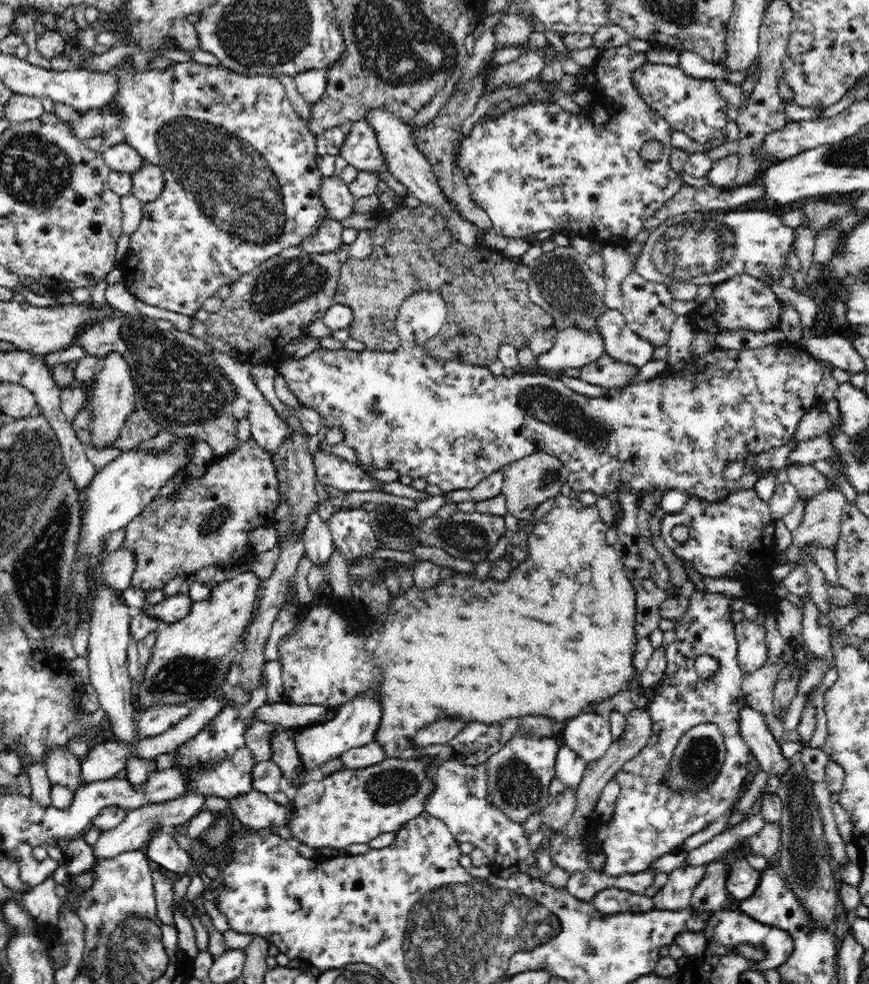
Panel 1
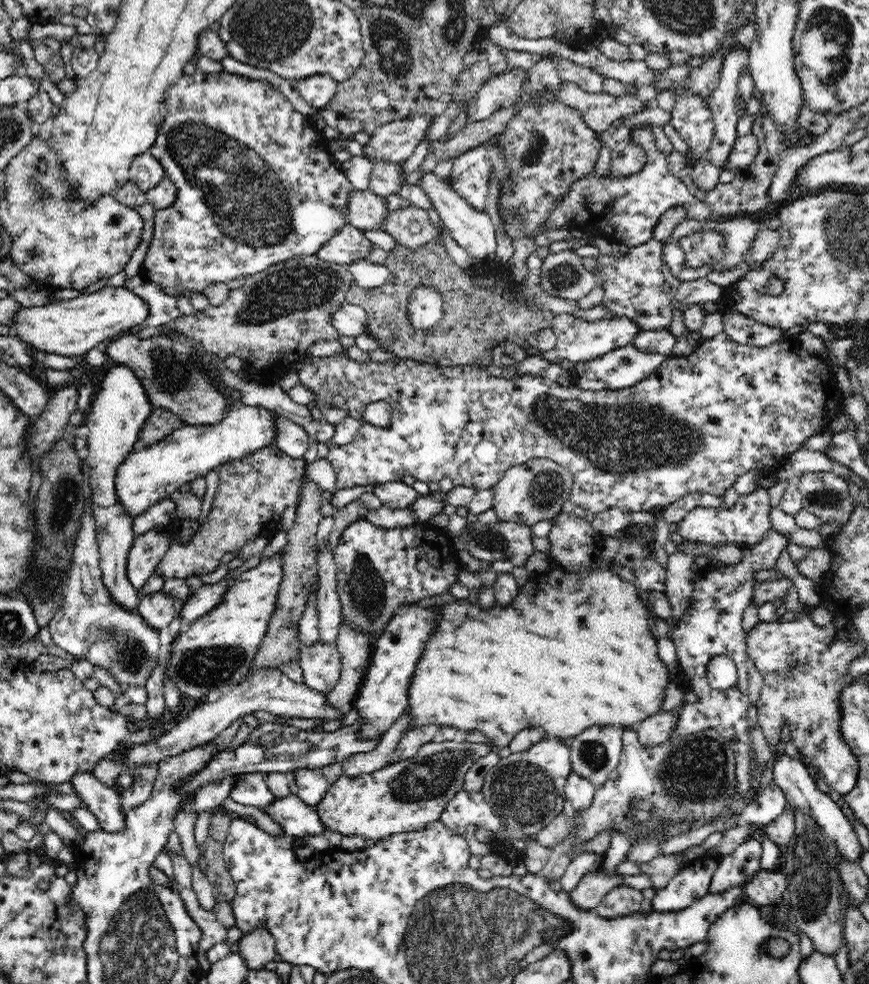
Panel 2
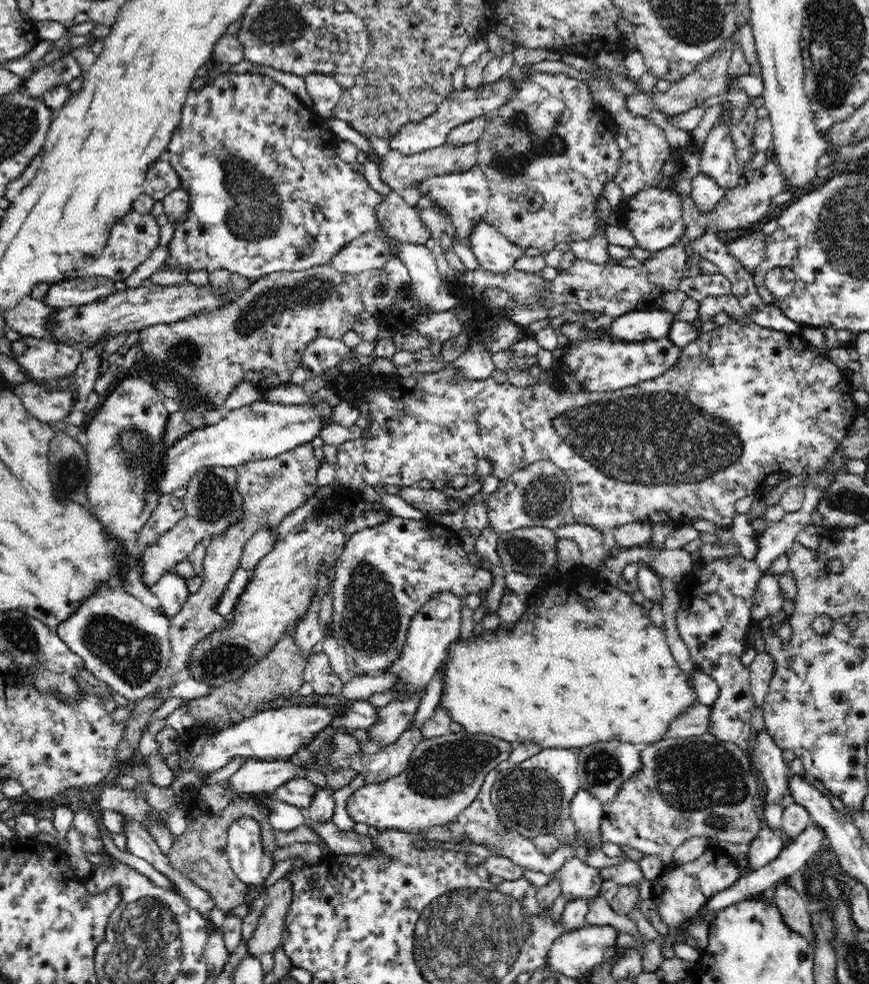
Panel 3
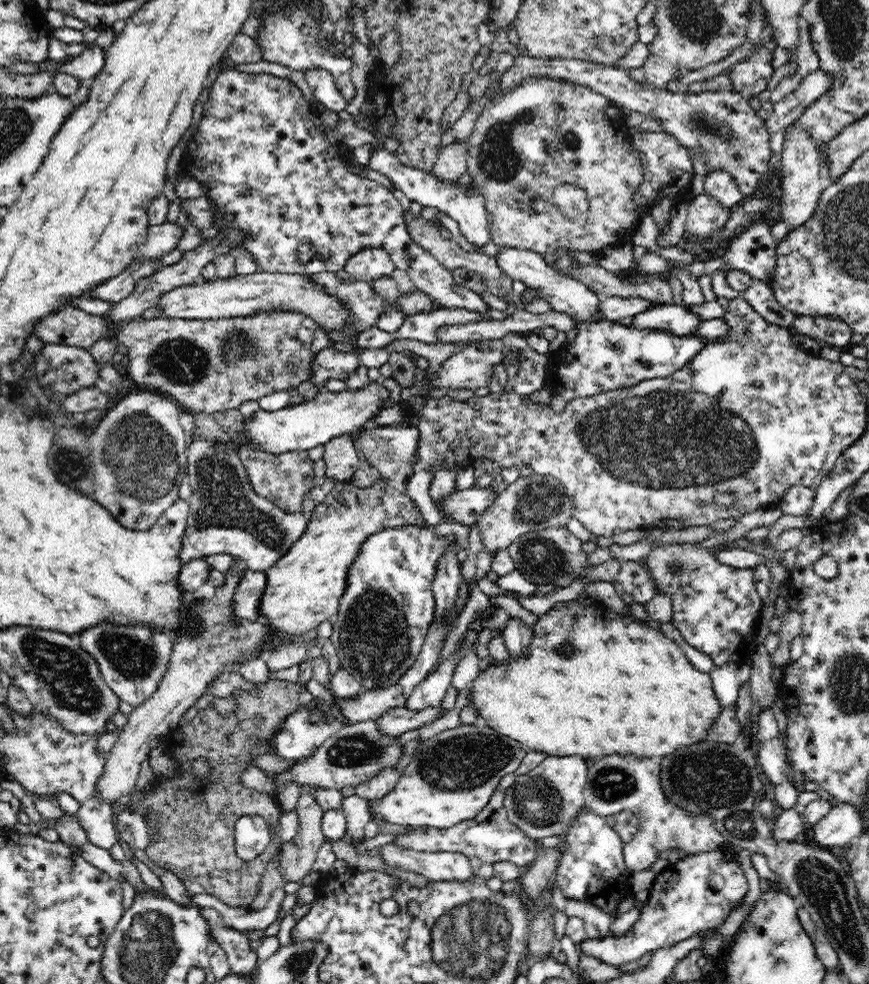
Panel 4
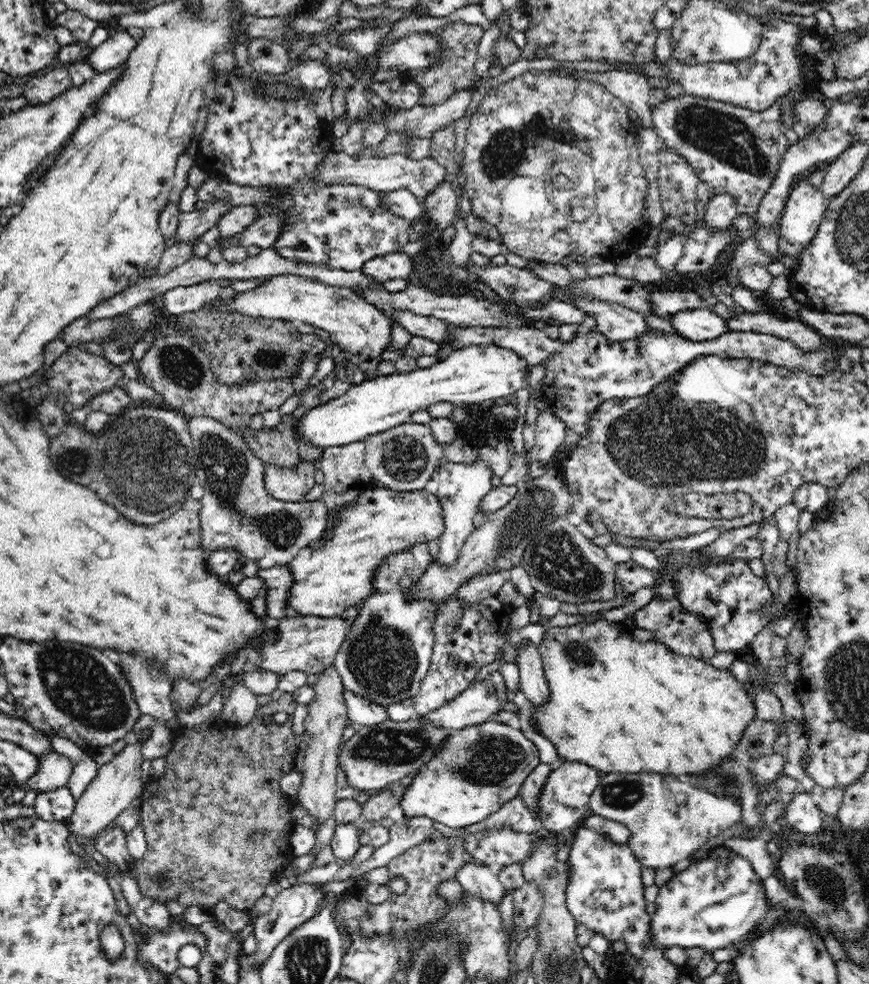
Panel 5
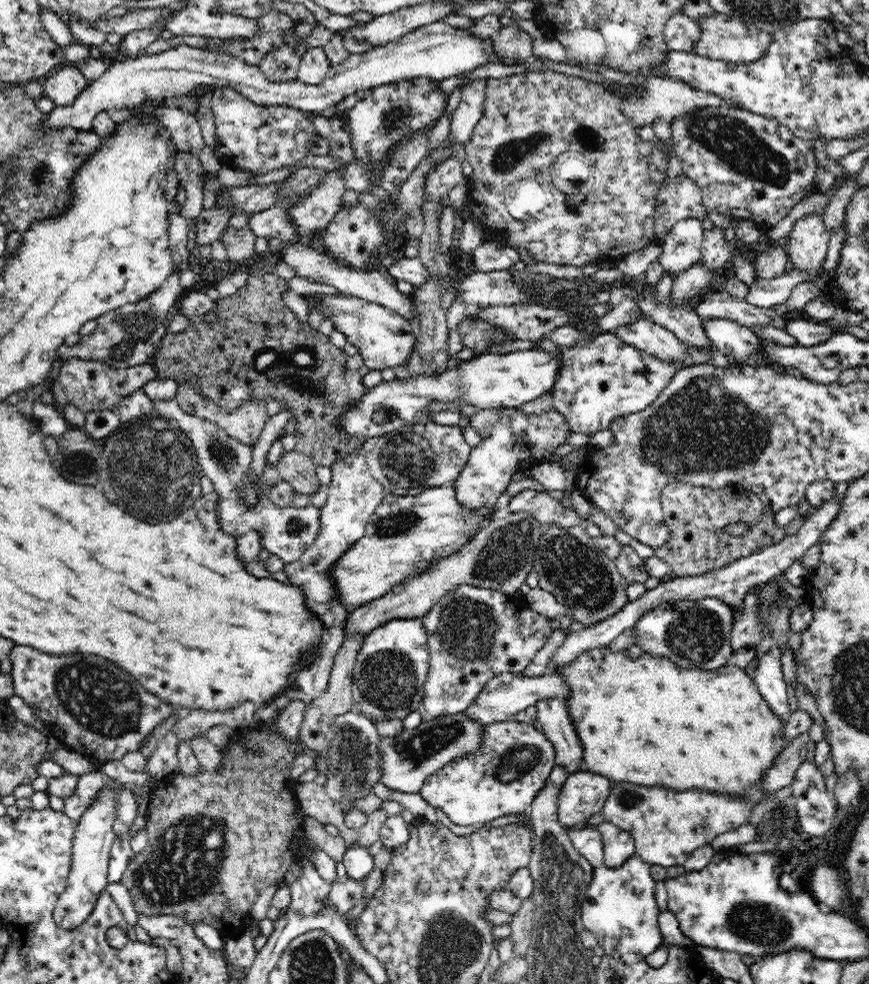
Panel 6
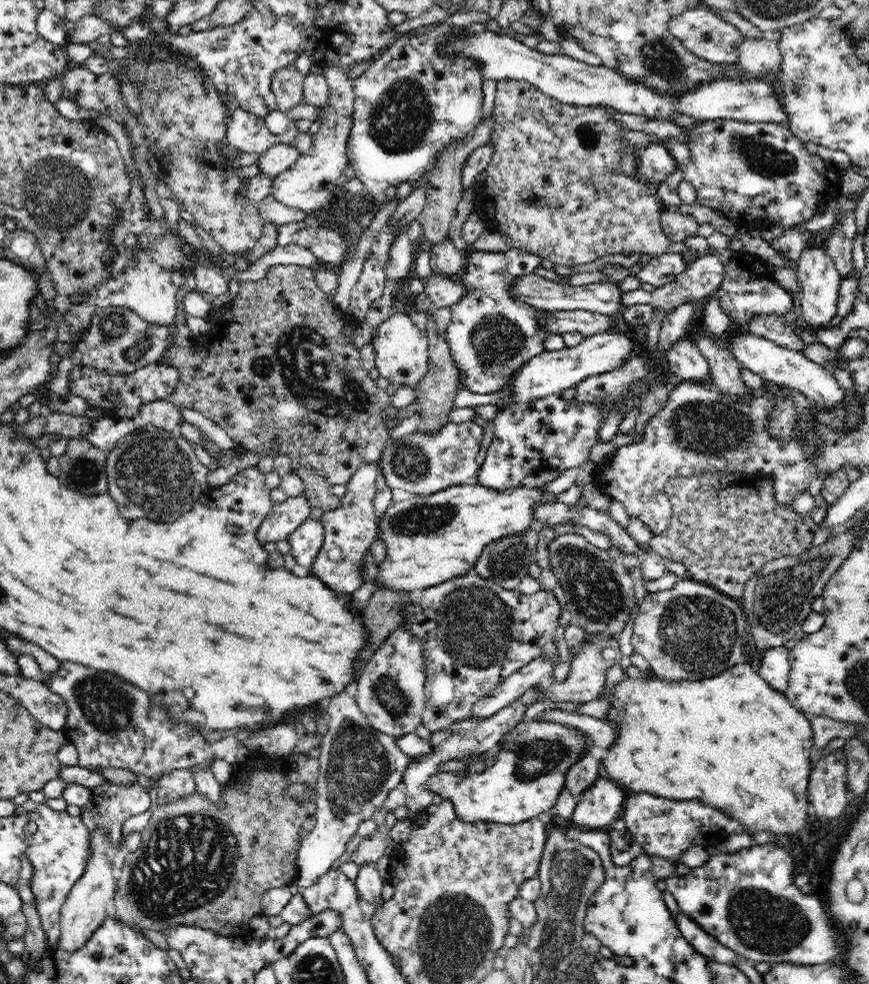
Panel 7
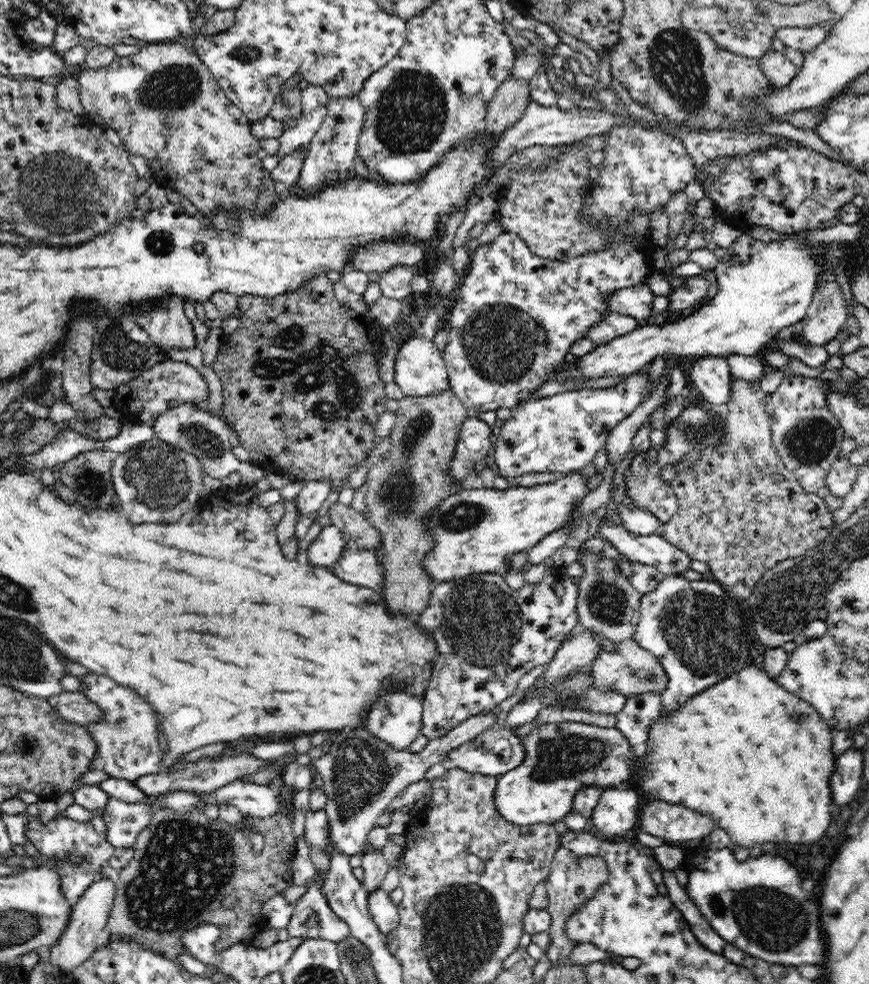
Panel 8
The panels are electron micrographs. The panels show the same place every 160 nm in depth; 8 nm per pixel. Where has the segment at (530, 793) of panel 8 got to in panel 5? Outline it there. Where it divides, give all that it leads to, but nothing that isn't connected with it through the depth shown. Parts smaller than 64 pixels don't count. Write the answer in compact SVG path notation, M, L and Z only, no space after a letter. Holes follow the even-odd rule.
M498 721L451 731L443 747L416 772L399 801L404 816L426 817L448 828L482 822L505 802L522 794L524 779L538 766L538 747L520 729Z

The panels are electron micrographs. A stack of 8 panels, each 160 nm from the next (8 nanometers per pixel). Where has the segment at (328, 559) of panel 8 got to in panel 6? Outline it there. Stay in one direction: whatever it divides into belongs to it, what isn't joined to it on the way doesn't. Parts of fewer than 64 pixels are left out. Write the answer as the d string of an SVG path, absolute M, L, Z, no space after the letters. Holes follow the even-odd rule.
M154 400L155 411L170 423L176 423L192 441L196 451L201 474L210 478L214 491L220 494L218 517L222 522L222 529L236 537L244 536L252 530L257 530L261 536L261 548L270 554L276 554L284 564L296 562L307 552L307 548L318 536L320 510L310 505L306 508L288 506L278 508L269 498L268 484L262 479L259 482L260 504L256 508L246 508L241 501L241 486L248 484L246 474L252 464L253 445L247 445L229 436L216 424L196 416L186 414L175 400Z

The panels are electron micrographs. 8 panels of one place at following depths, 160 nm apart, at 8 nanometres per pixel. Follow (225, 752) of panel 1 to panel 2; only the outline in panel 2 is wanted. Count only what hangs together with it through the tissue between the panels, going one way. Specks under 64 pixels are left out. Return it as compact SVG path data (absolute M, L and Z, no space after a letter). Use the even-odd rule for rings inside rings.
M265 773L237 774L235 785L231 788L230 798L238 804L256 806L263 810L276 798L268 788Z

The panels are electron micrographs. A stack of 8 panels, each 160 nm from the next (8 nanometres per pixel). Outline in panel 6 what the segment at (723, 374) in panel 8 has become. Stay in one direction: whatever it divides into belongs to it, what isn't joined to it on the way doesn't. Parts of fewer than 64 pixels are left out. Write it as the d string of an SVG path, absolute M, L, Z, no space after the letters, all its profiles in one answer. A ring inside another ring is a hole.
M638 319L632 324L617 326L610 332L614 332L626 344L670 364L681 364L681 367L686 367L695 360L692 360L691 354L688 353L688 345L681 343L673 332L650 319Z

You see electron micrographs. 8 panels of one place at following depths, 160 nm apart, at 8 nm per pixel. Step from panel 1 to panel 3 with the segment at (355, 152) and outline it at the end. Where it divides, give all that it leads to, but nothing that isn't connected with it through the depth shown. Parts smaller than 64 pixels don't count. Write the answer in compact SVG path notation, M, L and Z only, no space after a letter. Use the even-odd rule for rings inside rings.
M500 78L497 82L487 84L485 89L481 87L476 89L464 89L454 91L447 99L444 99L436 112L427 116L420 123L406 123L399 128L396 135L389 138L389 147L392 150L397 150L405 156L411 156L424 152L425 150L440 146L447 140L447 134L453 130L455 126L468 122L473 118L480 117L487 119L492 112L506 104L510 95L514 92L512 81L510 78ZM490 90L490 94L486 94Z

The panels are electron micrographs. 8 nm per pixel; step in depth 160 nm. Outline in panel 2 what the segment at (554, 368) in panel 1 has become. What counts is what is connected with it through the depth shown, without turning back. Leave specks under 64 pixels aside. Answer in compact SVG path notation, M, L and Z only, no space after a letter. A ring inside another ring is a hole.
M560 313L553 316L551 329L556 333L557 343L553 349L540 354L542 358L551 364L557 364L560 360L578 363L595 360L615 348L631 344L631 340L644 331L641 326L630 320L627 316L612 317L606 320L587 321L583 318L568 313Z

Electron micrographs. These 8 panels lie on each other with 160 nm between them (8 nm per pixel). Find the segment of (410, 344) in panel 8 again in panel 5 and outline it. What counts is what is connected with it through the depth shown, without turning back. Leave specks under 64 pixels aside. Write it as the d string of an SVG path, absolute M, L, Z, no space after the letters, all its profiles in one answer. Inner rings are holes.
M285 274L269 276L258 287L236 292L235 299L225 300L227 308L243 312L246 316L260 316L270 320L288 320L289 323L306 322L326 331L331 342L348 351L355 367L363 373L376 369L383 360L383 352L391 344L392 318L374 304L360 298L352 289L327 285L310 278Z

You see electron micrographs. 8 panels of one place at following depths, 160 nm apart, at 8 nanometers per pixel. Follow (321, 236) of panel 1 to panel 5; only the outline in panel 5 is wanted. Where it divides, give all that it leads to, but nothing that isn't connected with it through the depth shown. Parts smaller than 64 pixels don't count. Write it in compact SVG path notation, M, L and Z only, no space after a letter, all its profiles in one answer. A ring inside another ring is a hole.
M393 252L367 260L361 271L380 283L394 279L410 280L413 262L406 253Z

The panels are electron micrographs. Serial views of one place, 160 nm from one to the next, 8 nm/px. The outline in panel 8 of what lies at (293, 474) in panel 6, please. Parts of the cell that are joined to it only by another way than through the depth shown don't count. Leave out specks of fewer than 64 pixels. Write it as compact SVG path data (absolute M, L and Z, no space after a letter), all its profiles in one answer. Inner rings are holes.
M336 502L328 512L331 524L339 528L342 533L350 535L354 542L367 551L374 552L382 548L381 536L378 530L351 506L343 506Z

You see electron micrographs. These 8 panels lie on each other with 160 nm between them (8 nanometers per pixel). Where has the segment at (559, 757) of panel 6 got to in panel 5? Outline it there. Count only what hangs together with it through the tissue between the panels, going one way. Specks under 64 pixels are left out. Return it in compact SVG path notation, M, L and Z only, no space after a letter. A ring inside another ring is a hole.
M530 641L518 647L516 662L519 668L521 691L532 706L543 705L550 698L547 680L544 676L540 651Z

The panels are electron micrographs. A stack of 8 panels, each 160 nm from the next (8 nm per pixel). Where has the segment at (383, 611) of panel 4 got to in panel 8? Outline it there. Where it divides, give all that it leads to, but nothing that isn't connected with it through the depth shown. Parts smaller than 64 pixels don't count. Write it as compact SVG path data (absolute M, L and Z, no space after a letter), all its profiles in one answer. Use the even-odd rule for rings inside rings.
M409 689L406 692L390 692L388 696L384 696L384 700L380 700L380 704L376 704L376 708L372 708L372 712L368 712L364 726L376 738L384 740L389 746L402 751L408 749L410 743L420 736L422 718L423 700L418 695L410 694Z

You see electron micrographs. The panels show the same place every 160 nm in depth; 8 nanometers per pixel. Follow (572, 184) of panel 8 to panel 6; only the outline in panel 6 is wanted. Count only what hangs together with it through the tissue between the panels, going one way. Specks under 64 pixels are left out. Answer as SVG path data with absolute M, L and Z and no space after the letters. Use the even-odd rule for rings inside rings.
M547 70L489 78L485 89L481 117L469 143L463 146L465 159L473 170L472 186L469 189L471 218L477 219L484 226L502 230L506 233L510 246L528 250L534 260L566 266L584 267L601 261L616 261L623 255L642 251L644 247L656 242L654 213L659 188L648 175L648 164L638 153L637 129L622 113L616 95L610 95L610 91L598 83ZM564 152L580 152L590 160L590 168L593 169L590 169L590 174L594 174L596 170L594 200L592 192L574 192L574 200L566 200L564 194L558 192L550 182L550 168L554 164L554 158ZM532 182L540 182L540 186L544 186L550 194L554 193L556 202L552 203L552 216L540 214L532 216L530 220L514 219L507 209L507 201L512 199L512 187Z

